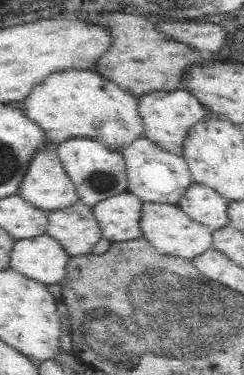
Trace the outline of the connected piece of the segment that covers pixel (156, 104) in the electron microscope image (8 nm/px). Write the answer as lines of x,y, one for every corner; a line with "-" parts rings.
183,87
180,90
158,90
137,96
137,112
141,116
143,137
149,138
161,149
179,156
182,155
186,130
209,114
201,107
199,100

